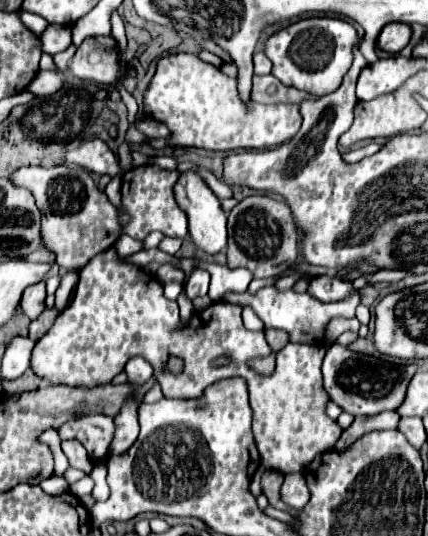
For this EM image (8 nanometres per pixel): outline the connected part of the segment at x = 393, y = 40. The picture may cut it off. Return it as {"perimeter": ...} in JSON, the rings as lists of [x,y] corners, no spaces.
{"perimeter":[[[389,23],[381,29],[377,37],[377,49],[385,53],[397,53],[401,51],[411,37],[411,27],[405,23]]]}

